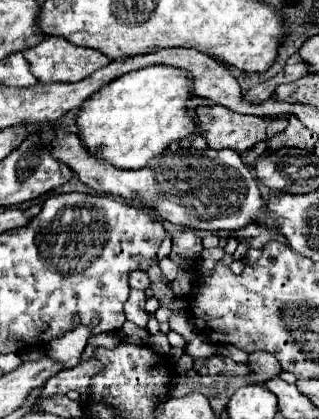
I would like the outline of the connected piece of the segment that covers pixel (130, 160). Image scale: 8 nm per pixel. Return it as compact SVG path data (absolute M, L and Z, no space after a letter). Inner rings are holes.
M148 66L116 78L100 92L94 92L76 114L78 136L84 148L114 168L144 168L152 158L160 156L170 142L184 140L194 132L196 124L186 114L188 86L188 76L172 66Z

